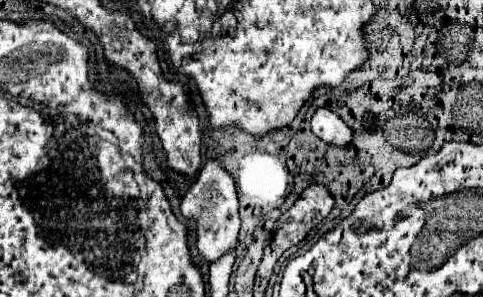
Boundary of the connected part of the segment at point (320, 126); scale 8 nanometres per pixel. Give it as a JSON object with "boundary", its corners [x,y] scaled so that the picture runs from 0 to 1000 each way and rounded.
{"boundary":[[[660,360],[648,380],[644,441],[673,481],[689,488],[723,488],[731,468],[731,441],[718,428],[718,414],[681,360]]]}

